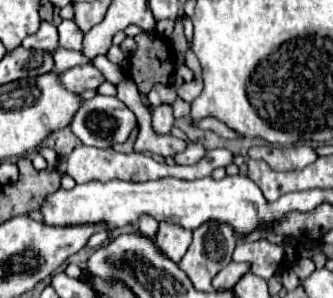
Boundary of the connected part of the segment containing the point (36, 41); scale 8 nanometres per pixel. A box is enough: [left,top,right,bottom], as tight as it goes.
[22,21,58,53]

